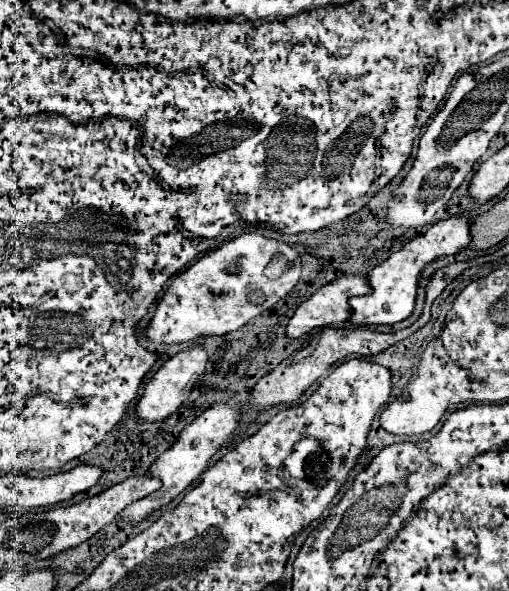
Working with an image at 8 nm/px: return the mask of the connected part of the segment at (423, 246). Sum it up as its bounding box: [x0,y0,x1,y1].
[350,214,472,326]

